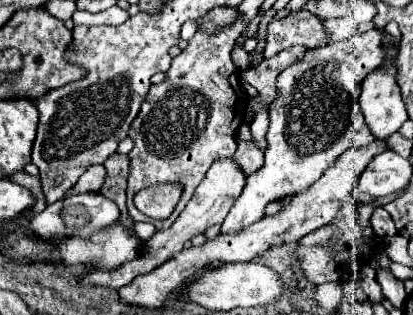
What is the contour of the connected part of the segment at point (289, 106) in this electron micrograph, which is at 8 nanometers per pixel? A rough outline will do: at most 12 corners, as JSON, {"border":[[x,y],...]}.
{"border":[[374,28],[278,76],[264,166],[222,234],[374,140],[358,108]]}

